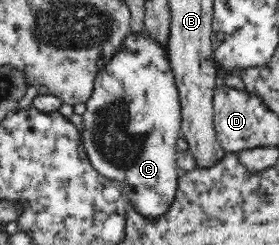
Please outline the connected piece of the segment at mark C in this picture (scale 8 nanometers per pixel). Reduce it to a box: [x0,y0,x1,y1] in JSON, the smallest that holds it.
[79,30,182,218]

